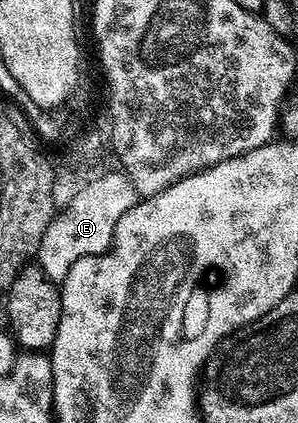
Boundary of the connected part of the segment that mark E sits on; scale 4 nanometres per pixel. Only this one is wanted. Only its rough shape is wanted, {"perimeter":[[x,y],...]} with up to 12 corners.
{"perimeter":[[119,170],[58,211],[36,261],[55,283],[113,245],[139,201]]}

